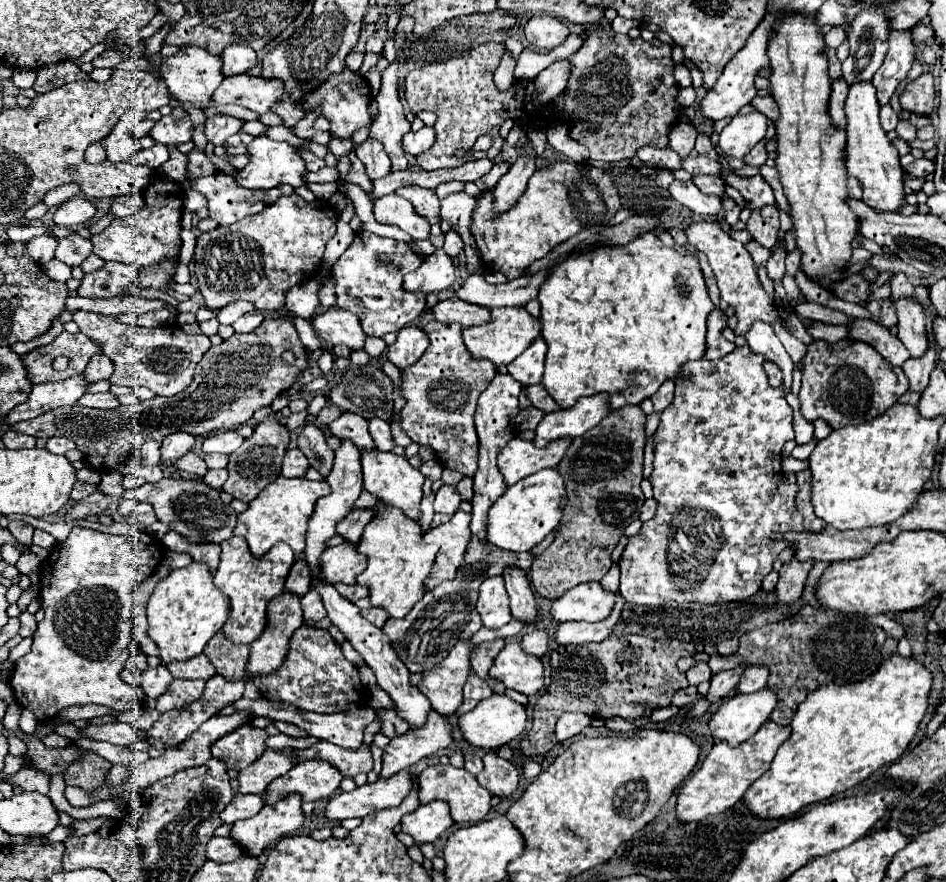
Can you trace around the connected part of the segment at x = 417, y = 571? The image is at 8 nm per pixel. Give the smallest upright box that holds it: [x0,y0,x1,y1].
[356,504,438,618]

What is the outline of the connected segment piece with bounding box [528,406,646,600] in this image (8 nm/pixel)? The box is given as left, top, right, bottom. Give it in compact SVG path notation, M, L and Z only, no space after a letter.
M624 406L608 414L598 426L584 436L574 438L558 472L564 478L566 506L554 542L534 558L528 578L542 598L556 600L562 592L582 582L600 580L612 566L610 554L624 528L638 518L638 508L644 504L640 490L644 462L644 422L640 406Z

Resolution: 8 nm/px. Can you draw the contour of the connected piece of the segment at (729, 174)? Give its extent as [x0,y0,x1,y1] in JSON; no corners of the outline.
[720,164,774,210]

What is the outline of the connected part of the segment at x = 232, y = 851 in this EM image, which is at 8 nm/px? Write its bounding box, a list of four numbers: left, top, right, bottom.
[206,836,244,864]

